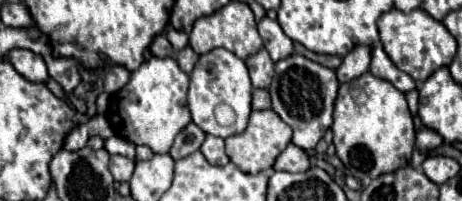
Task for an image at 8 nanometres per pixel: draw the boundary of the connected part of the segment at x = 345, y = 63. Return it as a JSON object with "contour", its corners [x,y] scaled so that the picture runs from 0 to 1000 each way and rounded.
{"contour":[[[775,224],[775,234],[766,234],[766,244],[740,294],[740,323],[727,343],[732,403],[736,403],[736,413],[753,413],[753,403],[779,383],[784,363],[792,363],[797,333],[801,333],[801,254],[805,254],[805,234],[797,234],[797,224]]]}

